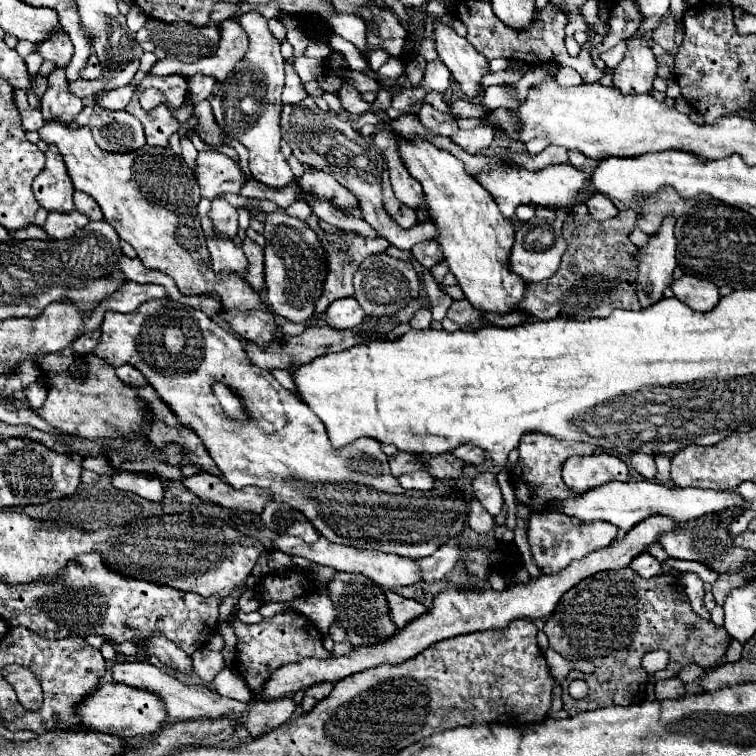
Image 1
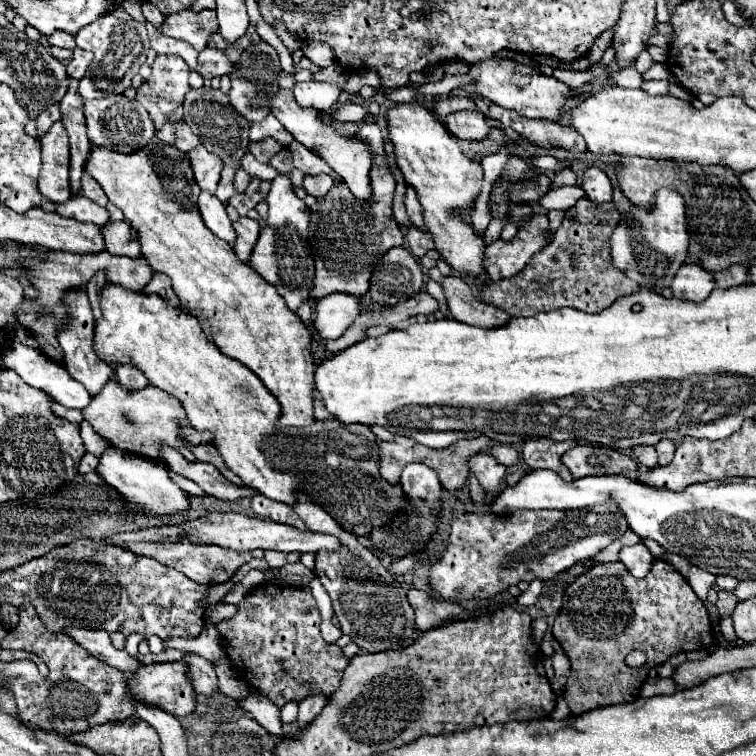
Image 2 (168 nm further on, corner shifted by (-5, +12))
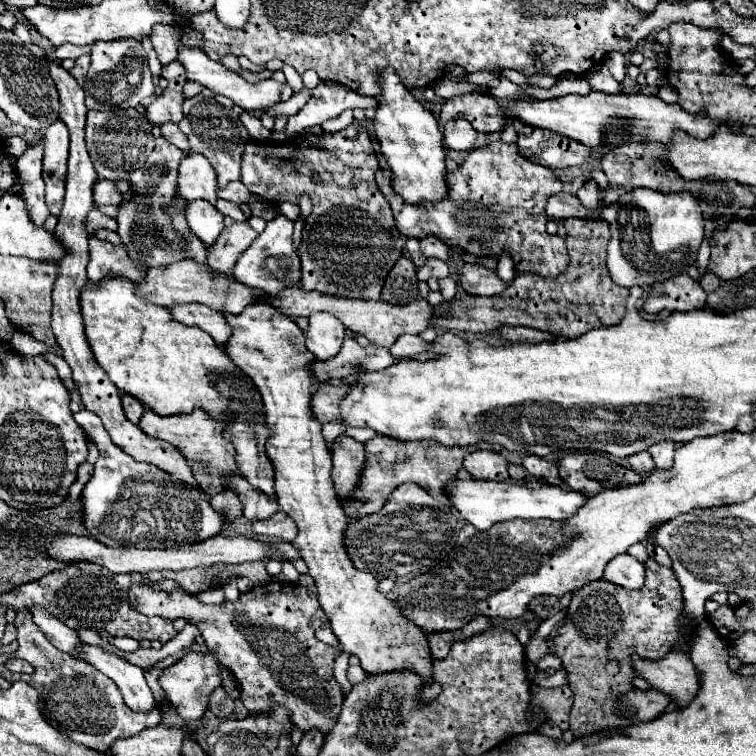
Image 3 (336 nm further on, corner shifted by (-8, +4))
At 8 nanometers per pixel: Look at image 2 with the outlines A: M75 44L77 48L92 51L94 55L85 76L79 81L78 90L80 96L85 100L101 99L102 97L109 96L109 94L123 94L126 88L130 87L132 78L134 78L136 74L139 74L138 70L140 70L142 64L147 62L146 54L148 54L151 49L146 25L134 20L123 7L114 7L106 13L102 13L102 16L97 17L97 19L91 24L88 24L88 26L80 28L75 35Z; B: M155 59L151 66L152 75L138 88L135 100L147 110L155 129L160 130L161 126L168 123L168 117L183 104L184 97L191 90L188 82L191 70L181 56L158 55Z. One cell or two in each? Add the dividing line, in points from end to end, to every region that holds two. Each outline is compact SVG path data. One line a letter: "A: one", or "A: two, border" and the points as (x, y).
A: one
B: one

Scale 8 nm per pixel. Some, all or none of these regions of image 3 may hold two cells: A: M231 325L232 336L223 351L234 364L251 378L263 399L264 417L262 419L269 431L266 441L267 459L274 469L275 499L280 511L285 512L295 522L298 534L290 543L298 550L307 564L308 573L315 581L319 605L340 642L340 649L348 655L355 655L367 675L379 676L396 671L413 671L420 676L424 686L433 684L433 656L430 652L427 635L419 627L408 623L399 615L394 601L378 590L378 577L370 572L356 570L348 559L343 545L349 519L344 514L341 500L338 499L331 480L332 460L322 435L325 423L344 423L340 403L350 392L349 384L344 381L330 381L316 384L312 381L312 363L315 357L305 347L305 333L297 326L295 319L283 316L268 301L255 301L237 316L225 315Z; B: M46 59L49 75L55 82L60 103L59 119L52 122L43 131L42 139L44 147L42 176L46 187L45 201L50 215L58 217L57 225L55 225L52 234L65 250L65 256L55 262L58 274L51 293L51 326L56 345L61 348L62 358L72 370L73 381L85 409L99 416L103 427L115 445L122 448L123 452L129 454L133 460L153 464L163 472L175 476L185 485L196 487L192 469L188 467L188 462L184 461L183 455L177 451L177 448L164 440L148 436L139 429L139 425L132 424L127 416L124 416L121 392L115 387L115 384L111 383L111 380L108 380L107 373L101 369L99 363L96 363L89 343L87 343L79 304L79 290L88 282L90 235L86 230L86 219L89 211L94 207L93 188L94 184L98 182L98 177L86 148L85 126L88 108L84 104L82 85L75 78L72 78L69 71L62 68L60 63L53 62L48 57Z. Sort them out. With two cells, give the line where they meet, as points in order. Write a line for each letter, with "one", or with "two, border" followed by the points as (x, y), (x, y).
A: two, border (317, 384), (310, 394), (309, 406), (311, 414), (322, 424)
B: two, border (59, 119), (64, 123), (69, 134), (69, 146), (66, 162), (65, 192), (58, 217)

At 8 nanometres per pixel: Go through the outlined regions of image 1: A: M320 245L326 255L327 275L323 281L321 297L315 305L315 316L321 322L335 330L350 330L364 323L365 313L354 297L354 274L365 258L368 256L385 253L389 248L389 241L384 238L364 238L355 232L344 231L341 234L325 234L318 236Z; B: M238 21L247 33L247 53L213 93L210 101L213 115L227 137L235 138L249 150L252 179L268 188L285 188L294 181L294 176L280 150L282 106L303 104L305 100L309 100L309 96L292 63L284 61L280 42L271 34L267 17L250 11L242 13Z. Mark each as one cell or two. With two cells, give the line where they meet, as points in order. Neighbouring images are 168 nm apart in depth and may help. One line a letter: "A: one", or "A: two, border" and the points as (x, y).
A: two, border (353, 296), (335, 299), (321, 316)
B: two, border (286, 62), (283, 65), (285, 81), (280, 95), (283, 105)

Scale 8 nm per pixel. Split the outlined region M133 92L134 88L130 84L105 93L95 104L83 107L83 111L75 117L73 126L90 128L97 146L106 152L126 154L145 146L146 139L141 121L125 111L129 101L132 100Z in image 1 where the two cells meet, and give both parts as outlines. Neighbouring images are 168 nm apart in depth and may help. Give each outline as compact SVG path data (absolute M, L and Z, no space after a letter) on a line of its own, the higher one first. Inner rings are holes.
M131 84L116 88L116 90L111 90L111 92L107 92L105 95L100 96L100 98L96 100L96 104L102 108L107 108L107 110L125 110L127 105L129 105L129 101L132 100L133 92L134 88Z
M96 103L83 107L73 126L90 128L97 146L106 152L126 154L146 143L138 118L125 110L107 110Z

